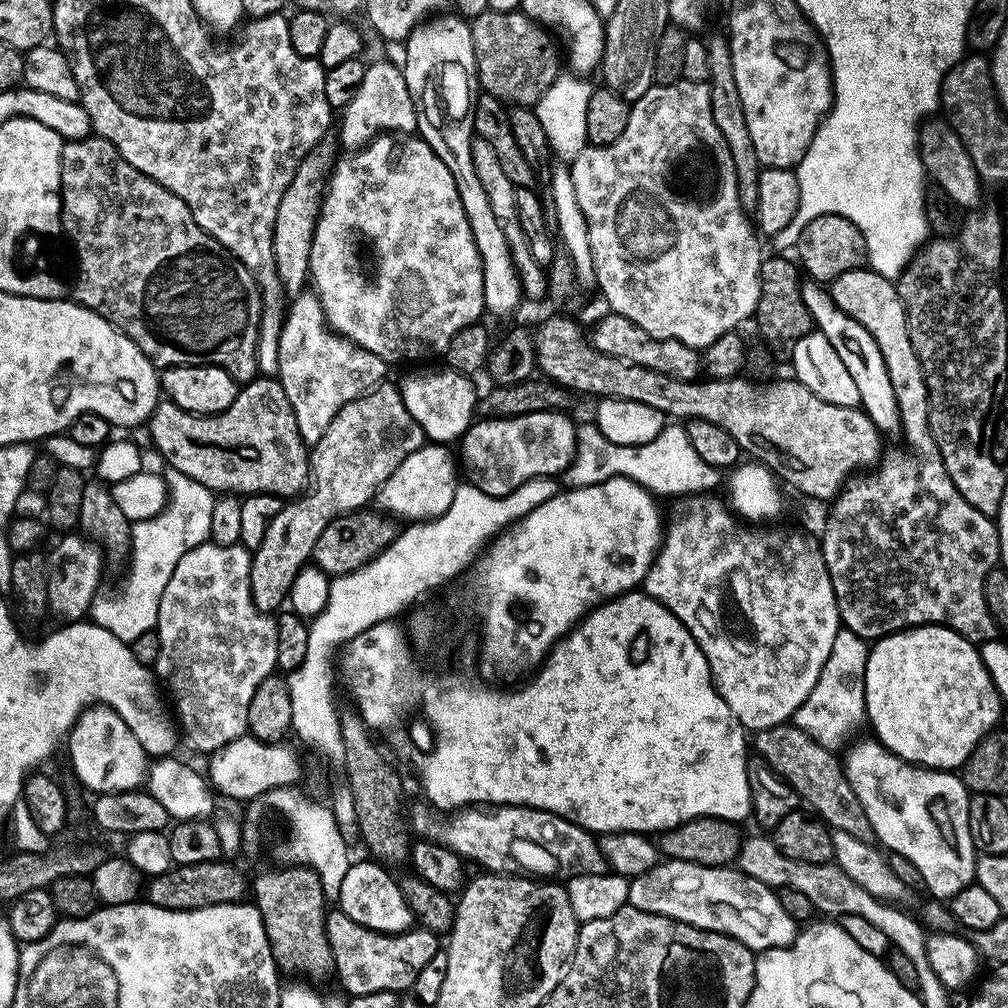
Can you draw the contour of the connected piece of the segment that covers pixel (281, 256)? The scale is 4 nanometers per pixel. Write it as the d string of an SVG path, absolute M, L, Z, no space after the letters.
M305 158L297 166L290 186L282 194L272 231L274 274L290 296L296 296L300 292L300 272L302 276L302 266L308 263L308 251L312 245L316 221L320 218L320 205L326 187L326 168L324 172L323 162L312 159Z

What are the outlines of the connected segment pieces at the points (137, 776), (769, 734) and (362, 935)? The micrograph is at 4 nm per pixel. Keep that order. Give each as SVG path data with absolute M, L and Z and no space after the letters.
M93 704L92 707L85 708L66 737L66 748L67 744L73 774L92 794L134 792L145 783L150 757L138 738L134 738L130 726L122 722L114 709L104 704Z
M792 722L757 732L754 739L758 755L795 790L803 803L805 800L809 804L805 805L818 814L829 828L862 838L862 842L877 843L870 818L866 818L866 810L862 810L862 802L858 802L858 794L854 794L854 786L850 786L843 763L835 751L824 749Z
M333 910L327 913L324 921L324 929L328 935L328 941L332 947L332 959L334 961L335 975L340 975L340 980L346 987L352 988L355 984L360 984L359 991L366 992L399 992L407 993L413 982L418 978L422 966L434 958L434 954L441 951L442 944L438 941L437 933L430 932L421 926L413 926L407 932L375 932L350 918L346 913Z

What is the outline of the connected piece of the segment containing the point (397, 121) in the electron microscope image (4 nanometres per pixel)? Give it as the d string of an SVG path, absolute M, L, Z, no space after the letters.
M376 60L373 64L369 63L362 74L362 86L358 86L354 98L350 98L350 102L343 108L344 136L348 140L353 140L353 145L363 145L365 141L377 134L395 132L408 134L411 133L408 131L412 127L413 129L417 127L418 104L414 99L414 92L412 96L411 90L408 89L408 80L403 76L405 73L401 65L396 64L391 64L388 60Z

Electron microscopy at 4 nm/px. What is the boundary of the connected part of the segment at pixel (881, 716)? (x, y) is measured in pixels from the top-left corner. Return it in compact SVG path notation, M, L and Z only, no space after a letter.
M921 624L918 628L905 628L902 632L891 632L890 635L880 637L871 645L865 670L866 720L869 725L872 723L871 735L879 740L882 746L886 746L892 753L907 760L910 764L937 770L963 769L966 758L970 758L974 746L978 746L980 739L999 725L996 723L1000 720L1000 707L1002 707L1000 695L982 662L979 647L971 640L962 638L962 634L958 634L954 630L943 628L940 624Z

